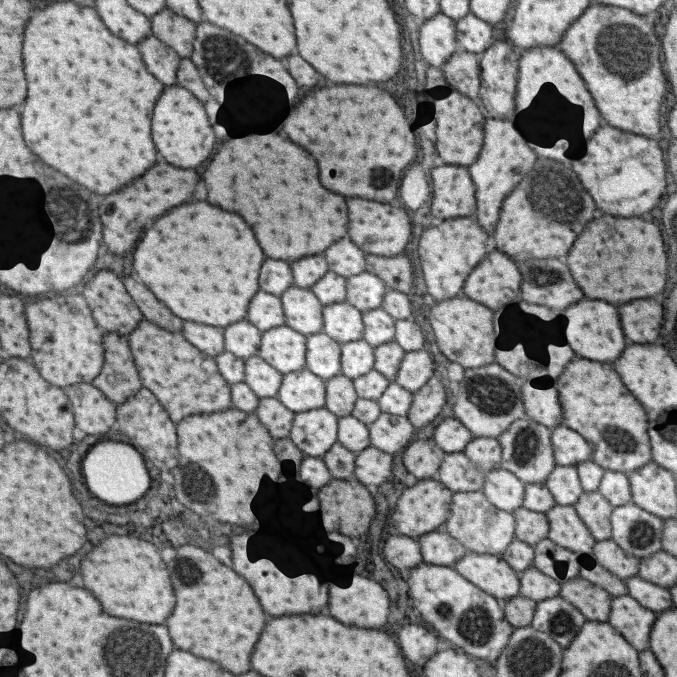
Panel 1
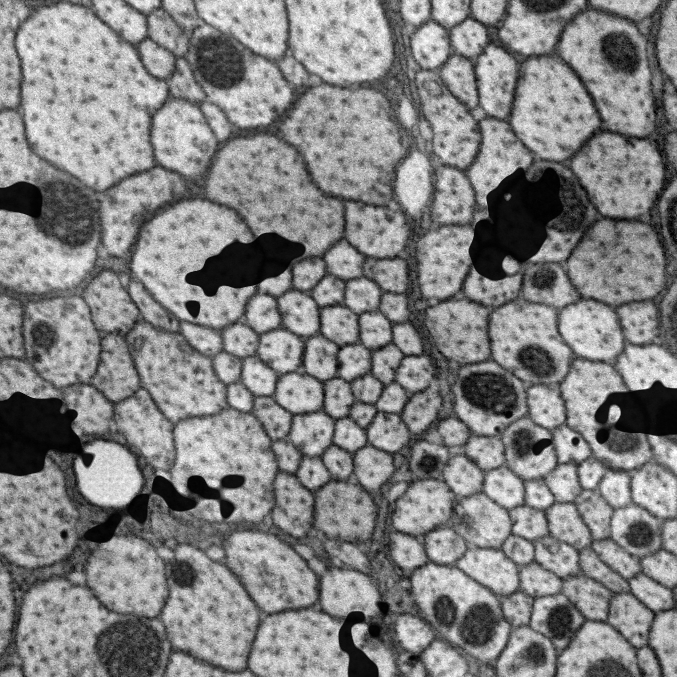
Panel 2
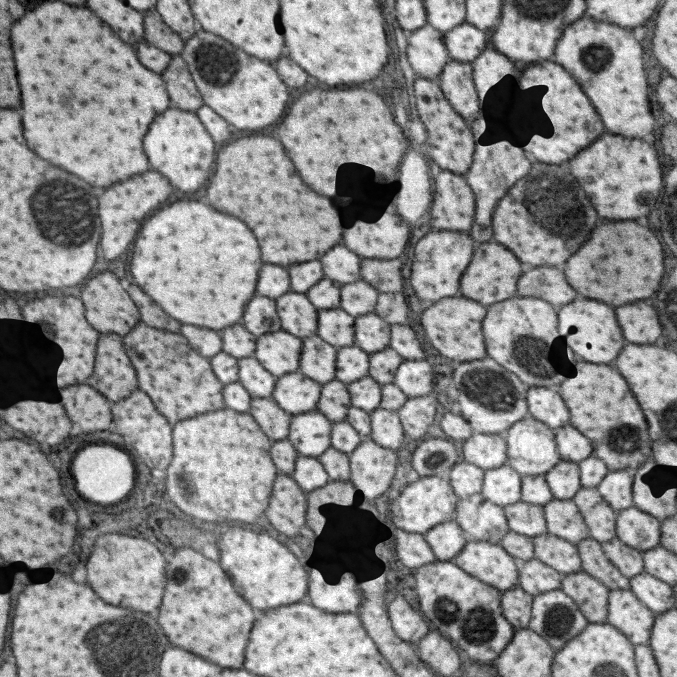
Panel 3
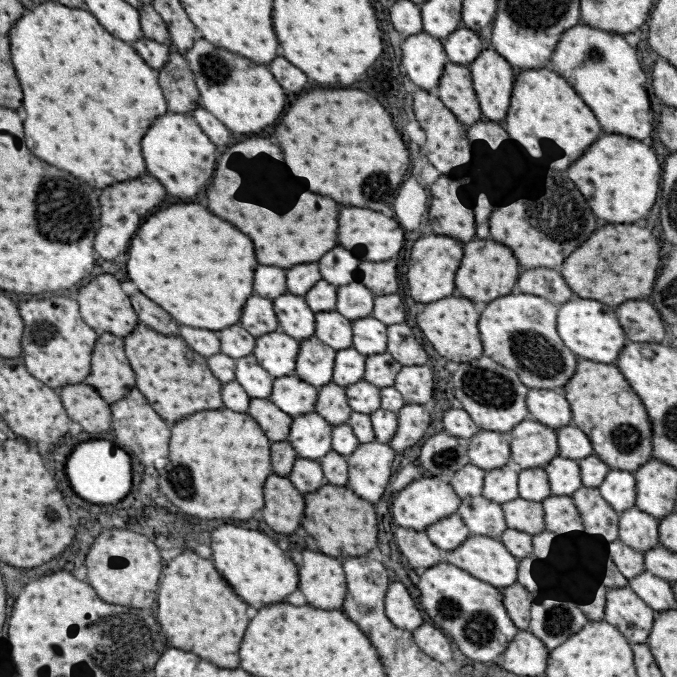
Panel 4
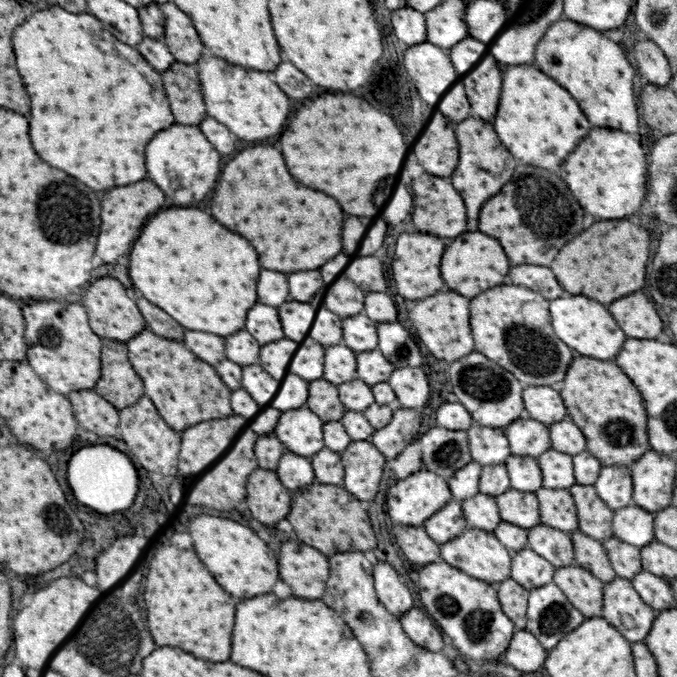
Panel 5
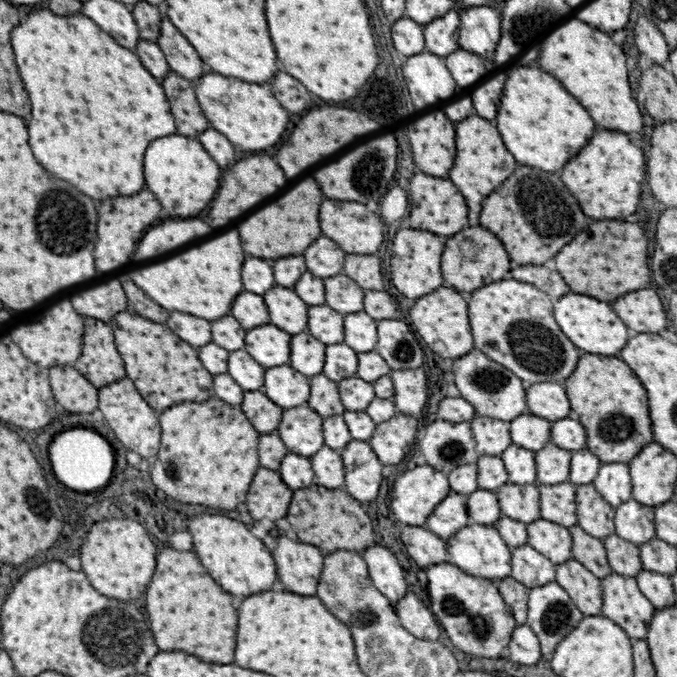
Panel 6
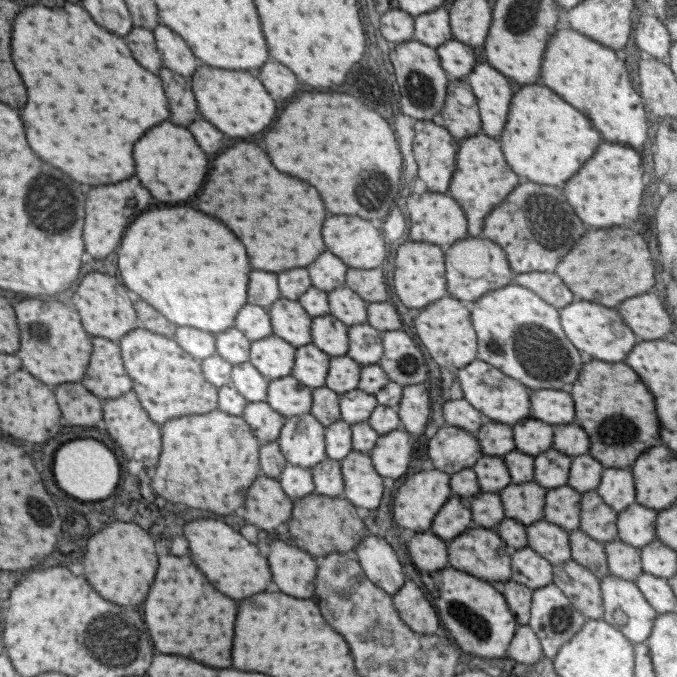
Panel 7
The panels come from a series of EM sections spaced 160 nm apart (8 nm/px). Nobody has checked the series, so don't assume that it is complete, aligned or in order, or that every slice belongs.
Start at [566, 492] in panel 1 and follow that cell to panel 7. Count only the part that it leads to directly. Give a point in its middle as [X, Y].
[551, 469]

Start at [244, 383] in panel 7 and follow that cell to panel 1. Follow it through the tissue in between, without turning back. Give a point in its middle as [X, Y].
[264, 382]

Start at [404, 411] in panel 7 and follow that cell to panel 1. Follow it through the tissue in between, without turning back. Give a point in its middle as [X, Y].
[415, 369]

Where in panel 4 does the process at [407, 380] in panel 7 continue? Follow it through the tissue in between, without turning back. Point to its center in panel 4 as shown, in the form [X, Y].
[401, 344]

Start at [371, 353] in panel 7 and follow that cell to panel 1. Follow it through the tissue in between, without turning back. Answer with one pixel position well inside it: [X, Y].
[378, 327]

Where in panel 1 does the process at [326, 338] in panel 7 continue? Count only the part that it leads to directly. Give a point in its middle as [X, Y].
[341, 322]

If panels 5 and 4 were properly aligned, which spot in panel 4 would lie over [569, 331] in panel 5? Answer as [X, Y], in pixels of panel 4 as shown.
[575, 335]

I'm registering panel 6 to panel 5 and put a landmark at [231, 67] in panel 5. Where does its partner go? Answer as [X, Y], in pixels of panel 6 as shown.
[231, 75]

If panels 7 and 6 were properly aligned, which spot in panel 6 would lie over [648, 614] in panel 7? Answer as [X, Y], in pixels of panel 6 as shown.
[646, 611]

